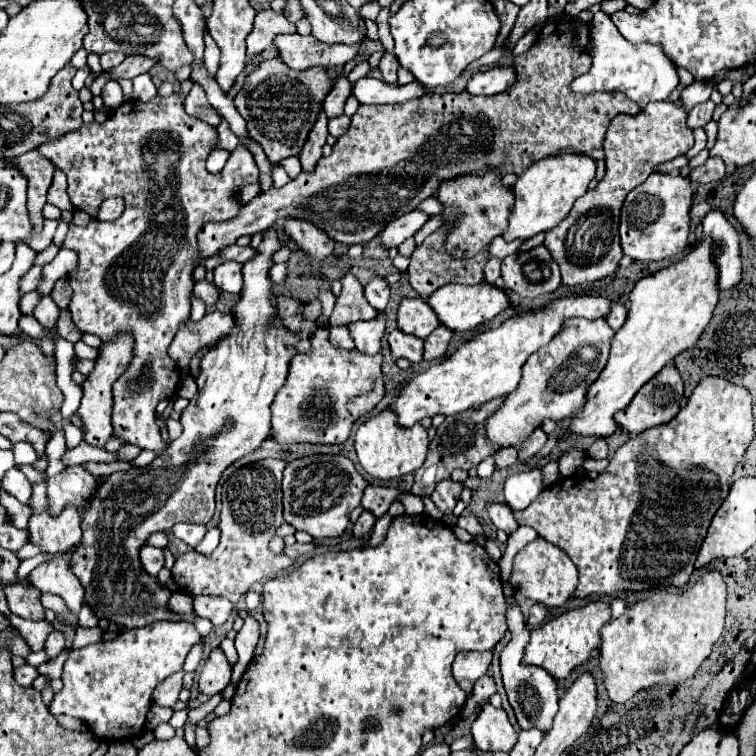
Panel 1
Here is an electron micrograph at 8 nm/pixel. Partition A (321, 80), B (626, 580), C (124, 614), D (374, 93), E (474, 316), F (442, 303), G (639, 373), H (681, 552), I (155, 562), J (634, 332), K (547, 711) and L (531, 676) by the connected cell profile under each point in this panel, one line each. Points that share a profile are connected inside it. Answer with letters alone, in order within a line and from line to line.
A
B H
C
D
E F
G J
I
K L

